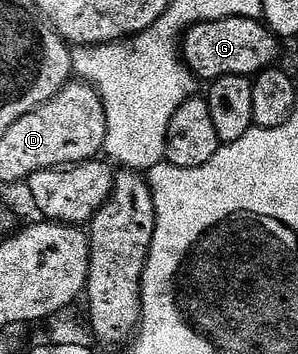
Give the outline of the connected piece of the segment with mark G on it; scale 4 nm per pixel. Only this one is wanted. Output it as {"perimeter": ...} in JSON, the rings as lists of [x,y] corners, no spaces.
{"perimeter":[[[227,17],[210,23],[196,23],[183,36],[179,51],[183,62],[198,80],[222,79],[228,75],[255,77],[278,62],[279,40],[261,19]]]}

